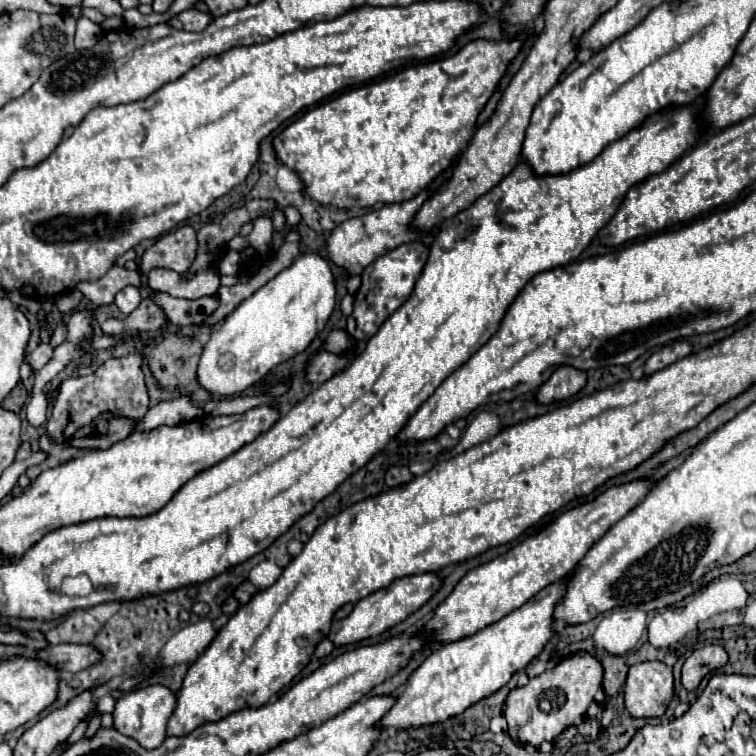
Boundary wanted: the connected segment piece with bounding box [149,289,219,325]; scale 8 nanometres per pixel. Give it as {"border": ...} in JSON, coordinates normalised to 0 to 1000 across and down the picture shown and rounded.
{"border":[[[197,382],[197,388],[200,388],[200,396],[216,409],[221,425],[229,427],[229,430],[261,430],[261,427],[269,427],[271,419],[279,417],[290,403],[284,390],[250,398],[250,396],[226,393],[224,388],[205,385],[205,382]]]}

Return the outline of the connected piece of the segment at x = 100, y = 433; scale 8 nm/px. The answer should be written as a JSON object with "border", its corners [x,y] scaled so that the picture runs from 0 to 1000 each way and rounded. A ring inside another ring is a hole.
{"border":[[[134,546],[118,562],[99,570],[91,589],[104,594],[144,594],[147,589],[168,581],[179,570],[181,557],[149,546]]]}

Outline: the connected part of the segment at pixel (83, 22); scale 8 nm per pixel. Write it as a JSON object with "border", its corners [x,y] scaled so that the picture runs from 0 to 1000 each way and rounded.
{"border":[[[107,22],[102,28],[102,44],[99,44],[99,62],[102,65],[118,65],[123,57],[128,57],[134,46],[134,36],[118,28],[115,22]]]}

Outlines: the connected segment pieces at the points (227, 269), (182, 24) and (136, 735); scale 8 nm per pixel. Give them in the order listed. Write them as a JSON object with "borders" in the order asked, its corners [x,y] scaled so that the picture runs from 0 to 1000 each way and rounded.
{"borders":[[[[300,332],[290,348],[290,361],[292,364],[311,364],[313,356],[319,353],[319,340],[313,332]]],[[[247,12],[242,17],[237,17],[234,22],[229,22],[224,28],[224,33],[229,33],[231,38],[247,38],[247,41],[269,41],[274,38],[274,33],[282,28],[282,22],[276,17],[261,15],[261,12]]],[[[194,906],[189,911],[173,914],[152,930],[149,964],[179,978],[189,991],[208,991],[218,980],[218,962],[231,938],[231,917],[216,906]]]]}

